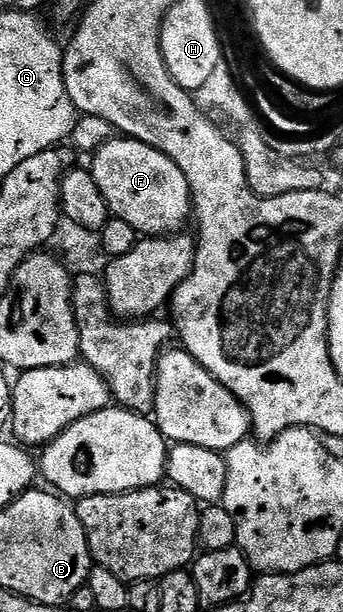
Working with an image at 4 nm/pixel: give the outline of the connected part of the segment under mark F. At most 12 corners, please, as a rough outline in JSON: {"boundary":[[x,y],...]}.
{"boundary":[[139,140],[93,153],[113,219],[146,238],[192,216],[188,178]]}

